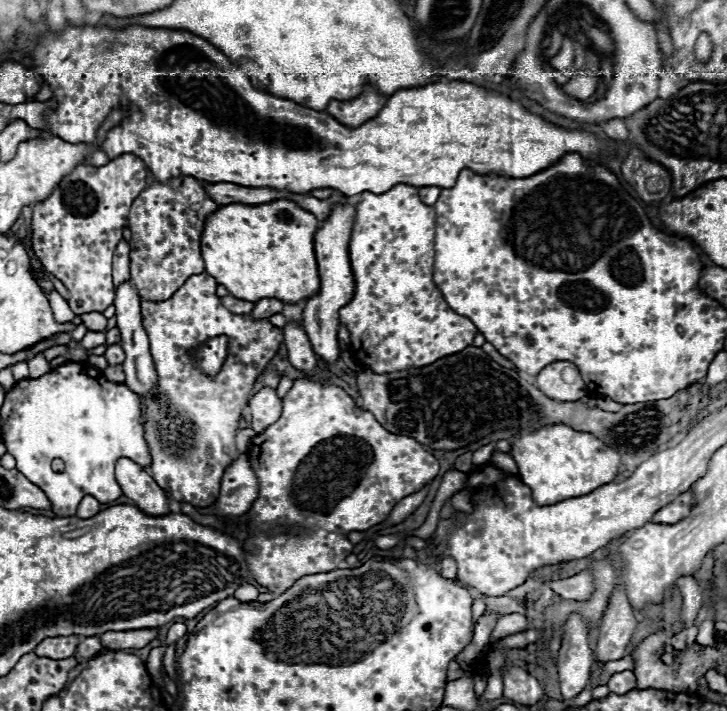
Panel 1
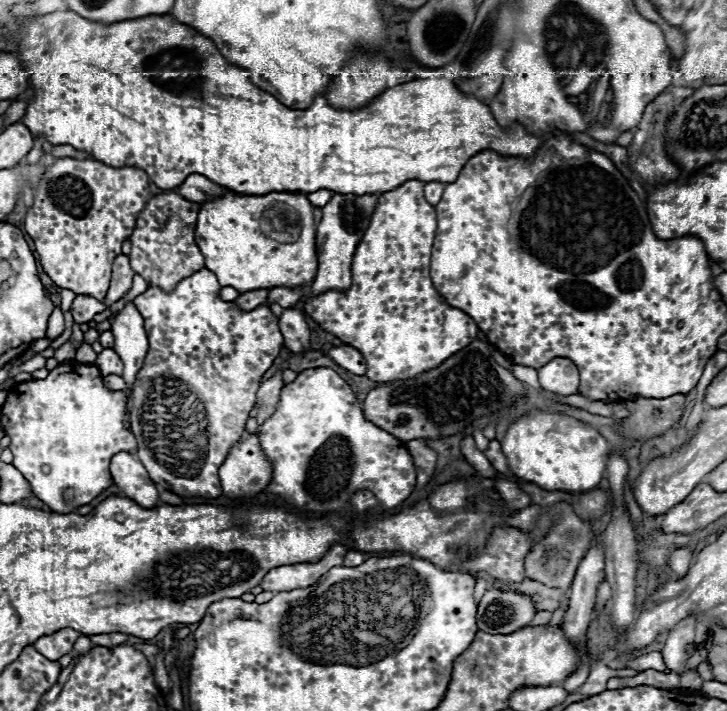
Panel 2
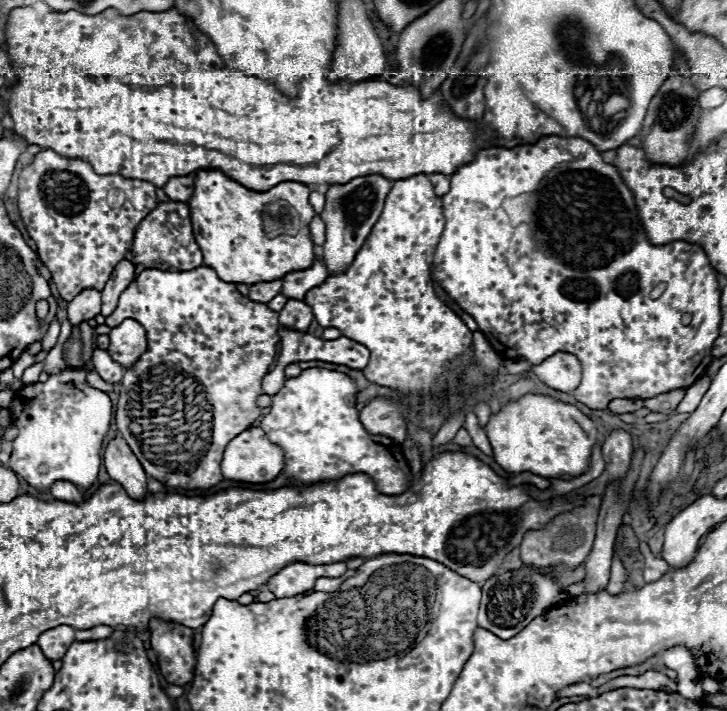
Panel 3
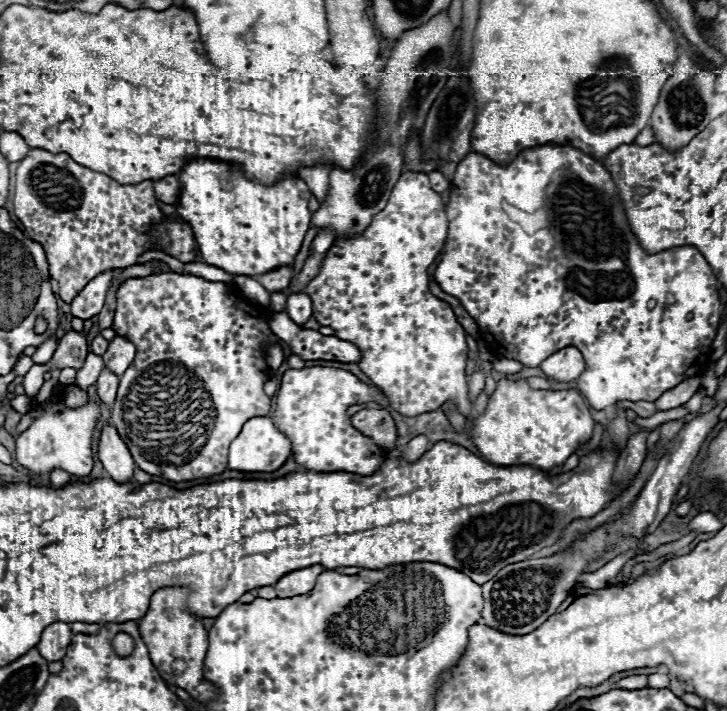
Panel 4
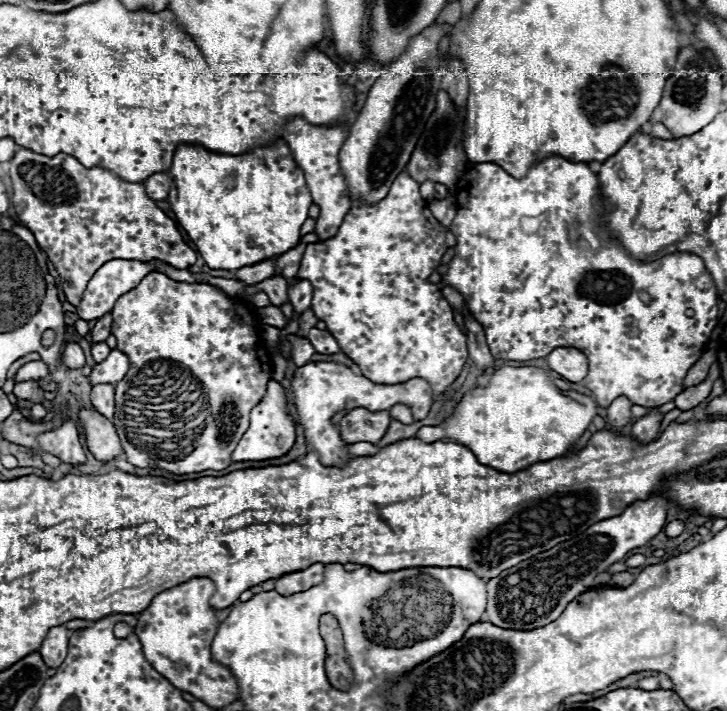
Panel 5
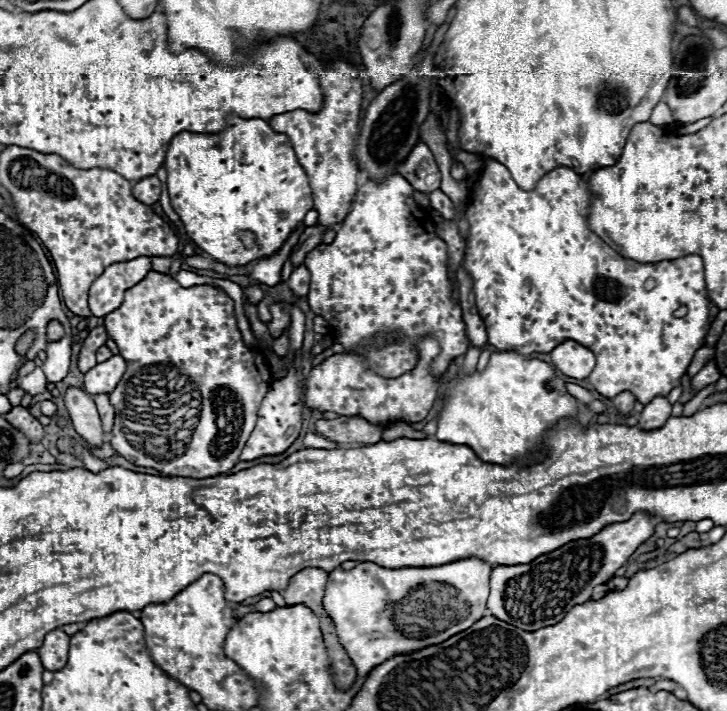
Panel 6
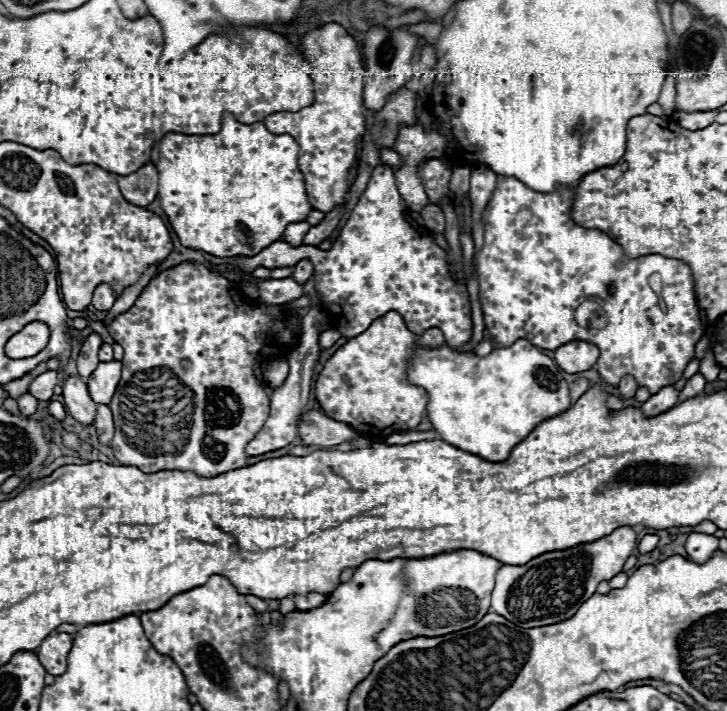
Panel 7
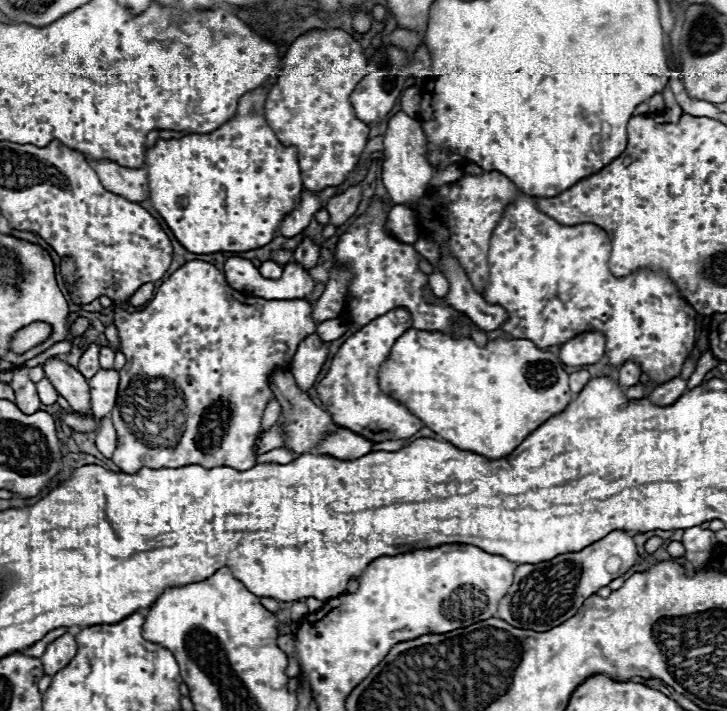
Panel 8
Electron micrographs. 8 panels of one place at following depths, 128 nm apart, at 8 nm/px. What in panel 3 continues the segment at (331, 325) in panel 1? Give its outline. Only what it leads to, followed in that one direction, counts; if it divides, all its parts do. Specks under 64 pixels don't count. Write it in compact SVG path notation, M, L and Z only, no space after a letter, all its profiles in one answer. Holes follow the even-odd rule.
M362 176L362 178L354 178L352 182L344 186L332 186L326 192L326 206L320 216L326 224L326 240L322 244L324 248L322 262L328 270L328 276L338 276L348 270L356 252L366 242L372 226L380 218L380 212L384 208L384 198L388 190L392 188L392 184L394 184L392 180L386 180L382 176Z

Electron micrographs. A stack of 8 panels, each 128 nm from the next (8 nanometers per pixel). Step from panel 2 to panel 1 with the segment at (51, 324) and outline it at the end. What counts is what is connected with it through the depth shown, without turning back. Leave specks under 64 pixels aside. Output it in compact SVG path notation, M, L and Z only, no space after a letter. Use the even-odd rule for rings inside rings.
M52 290L52 292L48 294L48 300L50 300L50 306L52 306L54 318L56 318L58 322L70 322L70 320L76 316L76 314L70 310L68 302L66 302L56 290Z

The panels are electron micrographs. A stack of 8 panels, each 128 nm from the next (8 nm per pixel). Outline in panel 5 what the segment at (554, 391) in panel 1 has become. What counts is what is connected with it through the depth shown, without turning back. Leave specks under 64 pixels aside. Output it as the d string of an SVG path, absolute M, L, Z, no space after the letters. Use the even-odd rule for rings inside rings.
M564 346L554 348L546 356L546 360L548 360L550 370L558 372L562 378L566 378L570 382L580 382L588 372L588 360L576 348L564 348Z

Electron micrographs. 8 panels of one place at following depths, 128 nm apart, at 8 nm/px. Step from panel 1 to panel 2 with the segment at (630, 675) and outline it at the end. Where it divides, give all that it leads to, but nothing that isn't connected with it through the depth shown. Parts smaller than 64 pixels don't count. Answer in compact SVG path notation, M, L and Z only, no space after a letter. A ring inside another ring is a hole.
M644 670L638 672L636 676L630 678L622 678L624 686L654 686L654 688L662 688L662 690L672 690L678 686L678 676L676 674L664 674L664 672L656 672L656 670Z

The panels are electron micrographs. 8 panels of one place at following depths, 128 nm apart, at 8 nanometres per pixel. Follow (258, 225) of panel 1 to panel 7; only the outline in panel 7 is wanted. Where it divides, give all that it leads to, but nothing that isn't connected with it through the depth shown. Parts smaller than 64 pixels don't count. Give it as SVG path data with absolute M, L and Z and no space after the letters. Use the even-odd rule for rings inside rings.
M226 114L218 134L166 134L162 138L160 160L156 164L158 200L184 246L220 258L252 256L280 240L288 224L302 222L312 212L304 188L304 176L298 170L296 160L298 146L292 136L272 134L262 122L240 124L236 118Z

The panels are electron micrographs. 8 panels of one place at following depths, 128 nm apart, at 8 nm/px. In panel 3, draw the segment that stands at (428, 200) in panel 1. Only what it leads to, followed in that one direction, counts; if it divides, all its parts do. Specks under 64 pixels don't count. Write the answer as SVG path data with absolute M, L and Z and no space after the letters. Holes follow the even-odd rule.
M430 174L428 178L430 178L432 186L434 186L436 196L444 196L450 190L450 180L446 176L442 176L442 174Z

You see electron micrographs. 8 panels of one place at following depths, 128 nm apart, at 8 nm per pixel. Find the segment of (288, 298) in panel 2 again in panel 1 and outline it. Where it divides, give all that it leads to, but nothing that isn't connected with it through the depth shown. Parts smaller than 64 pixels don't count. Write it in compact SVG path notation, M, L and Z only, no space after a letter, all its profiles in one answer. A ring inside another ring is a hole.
M262 298L260 302L256 302L254 310L250 312L250 318L254 320L264 320L264 318L270 318L272 314L278 314L282 312L282 302L280 300L274 300L274 298Z

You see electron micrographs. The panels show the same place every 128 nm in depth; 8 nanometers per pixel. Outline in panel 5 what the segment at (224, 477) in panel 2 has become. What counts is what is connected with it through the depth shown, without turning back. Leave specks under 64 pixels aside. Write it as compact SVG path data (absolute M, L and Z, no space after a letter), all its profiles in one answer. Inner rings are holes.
M270 380L264 400L258 406L254 406L250 412L250 428L246 430L246 434L238 442L236 450L232 452L232 462L280 458L294 446L294 440L296 440L296 426L294 426L294 420L290 418L290 412L288 412L286 394L278 382Z

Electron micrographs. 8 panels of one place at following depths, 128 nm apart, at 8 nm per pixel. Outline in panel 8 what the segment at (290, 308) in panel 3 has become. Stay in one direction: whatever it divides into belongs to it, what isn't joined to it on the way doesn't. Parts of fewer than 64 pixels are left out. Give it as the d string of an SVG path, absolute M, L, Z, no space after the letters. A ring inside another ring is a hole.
M306 238L306 240L294 250L294 262L300 264L304 270L310 270L310 268L316 266L318 252L320 252L320 248L318 248L310 238Z

